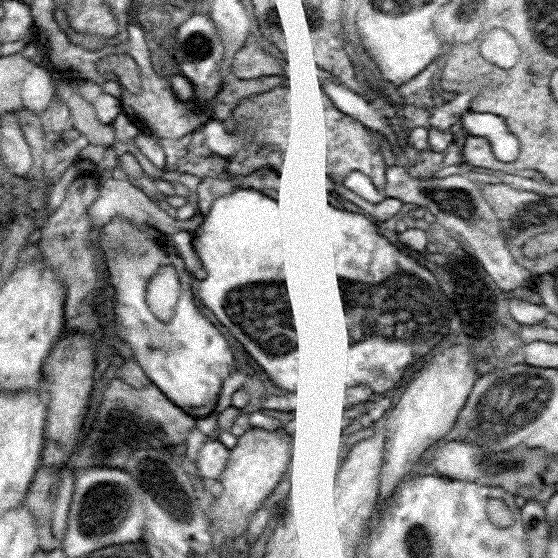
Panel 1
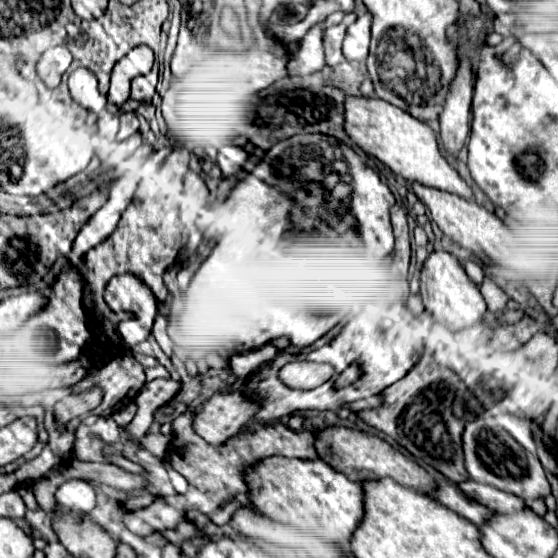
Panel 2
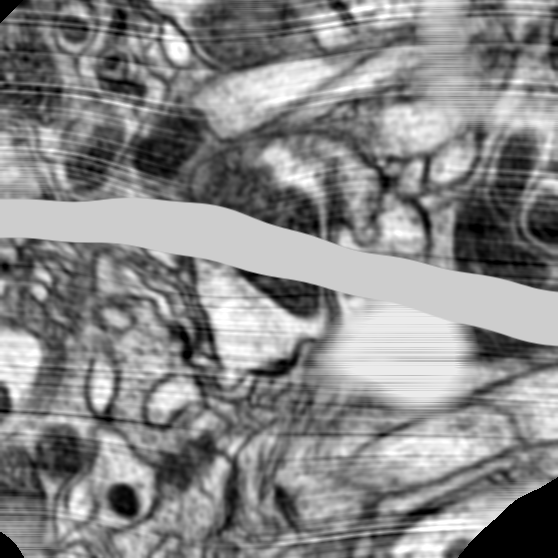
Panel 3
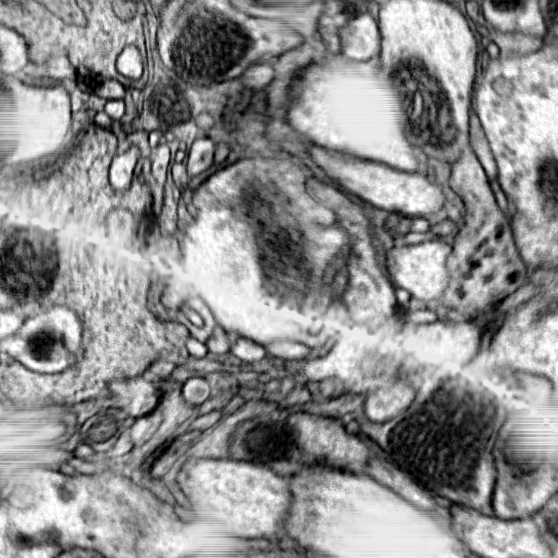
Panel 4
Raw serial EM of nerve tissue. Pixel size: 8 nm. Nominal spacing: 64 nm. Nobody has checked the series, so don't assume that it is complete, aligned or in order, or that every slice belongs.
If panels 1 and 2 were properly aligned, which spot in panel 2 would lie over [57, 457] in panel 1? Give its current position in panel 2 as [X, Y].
[449, 490]

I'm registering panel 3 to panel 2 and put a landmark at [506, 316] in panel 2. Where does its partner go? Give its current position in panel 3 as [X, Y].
[491, 88]

